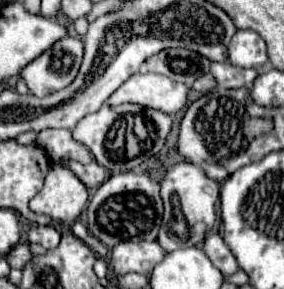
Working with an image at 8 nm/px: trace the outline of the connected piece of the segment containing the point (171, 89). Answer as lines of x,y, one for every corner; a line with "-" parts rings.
132,74
108,100
108,106
118,106
124,102
134,102
140,106
164,110
174,116
186,104
188,88
180,82
172,82
162,74

